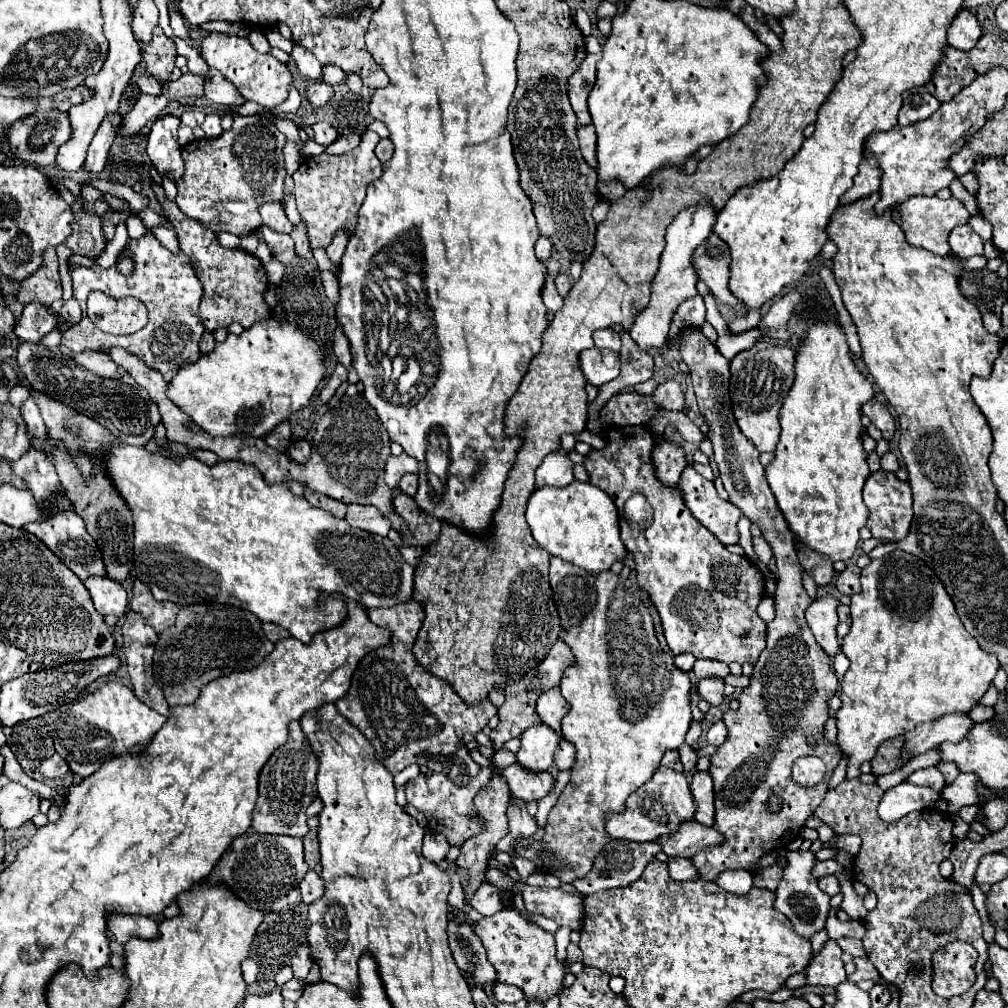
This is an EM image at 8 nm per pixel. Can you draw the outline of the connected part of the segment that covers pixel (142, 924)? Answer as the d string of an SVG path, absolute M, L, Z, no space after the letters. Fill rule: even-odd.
M110 915L108 917L108 933L118 943L126 943L132 937L140 939L156 939L158 923L152 917L142 915Z

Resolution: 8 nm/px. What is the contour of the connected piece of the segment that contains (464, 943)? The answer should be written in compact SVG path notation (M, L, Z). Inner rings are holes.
M450 921L448 939L456 965L462 971L462 975L470 973L474 977L474 983L480 987L496 981L496 969L492 967L492 963L488 963L484 945L466 923L456 925Z

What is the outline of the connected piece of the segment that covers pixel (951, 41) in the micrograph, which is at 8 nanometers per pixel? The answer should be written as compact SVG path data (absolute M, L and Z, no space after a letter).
M962 9L954 17L954 21L948 29L948 45L954 49L960 49L960 51L970 51L978 43L980 35L982 35L982 29L980 29L974 13L970 13L968 9Z

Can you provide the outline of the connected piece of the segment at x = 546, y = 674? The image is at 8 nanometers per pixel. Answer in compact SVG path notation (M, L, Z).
M558 639L558 643L550 649L550 653L548 653L548 657L544 659L544 663L540 663L536 669L532 669L530 673L526 673L520 681L508 683L508 687L506 687L506 703L498 709L498 719L500 719L500 723L498 723L496 729L490 731L490 739L494 741L494 751L500 749L508 739L520 737L528 727L534 727L536 723L540 723L540 719L538 719L538 715L536 715L536 699L538 699L544 691L548 691L548 687L558 685L564 669L566 669L568 665L572 665L572 663L574 663L574 655L572 655L570 647L568 647L562 639Z

